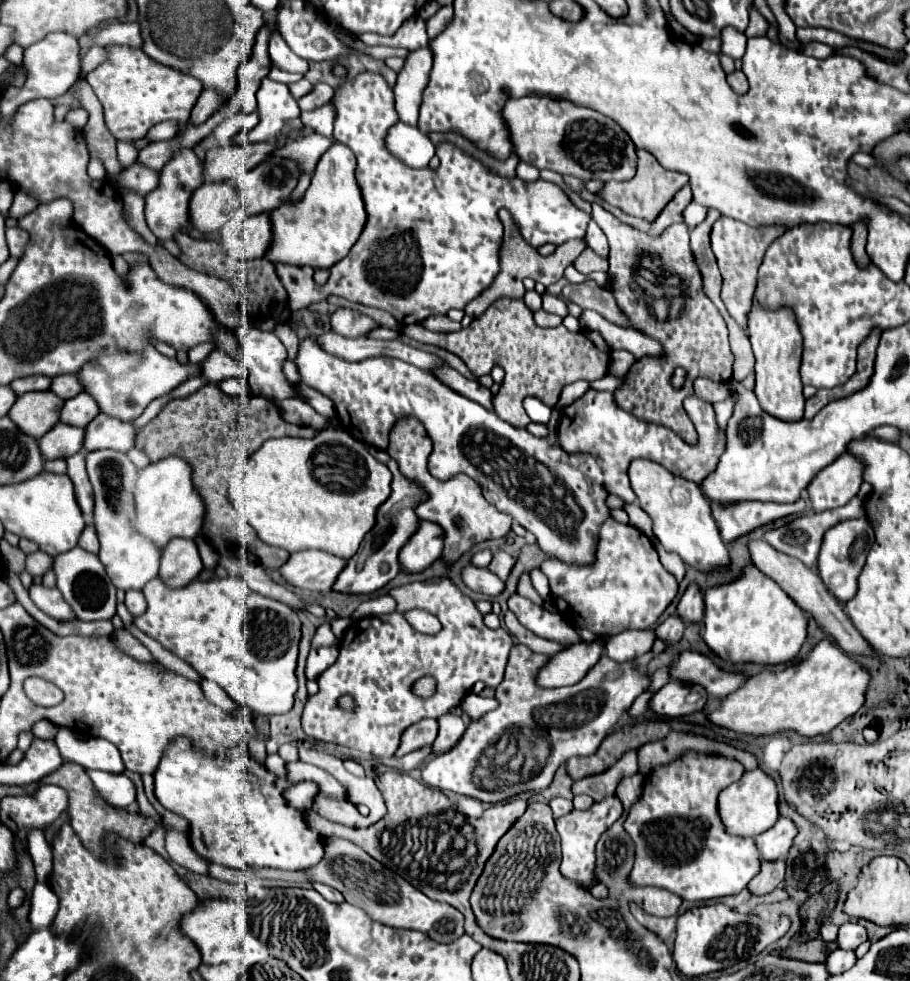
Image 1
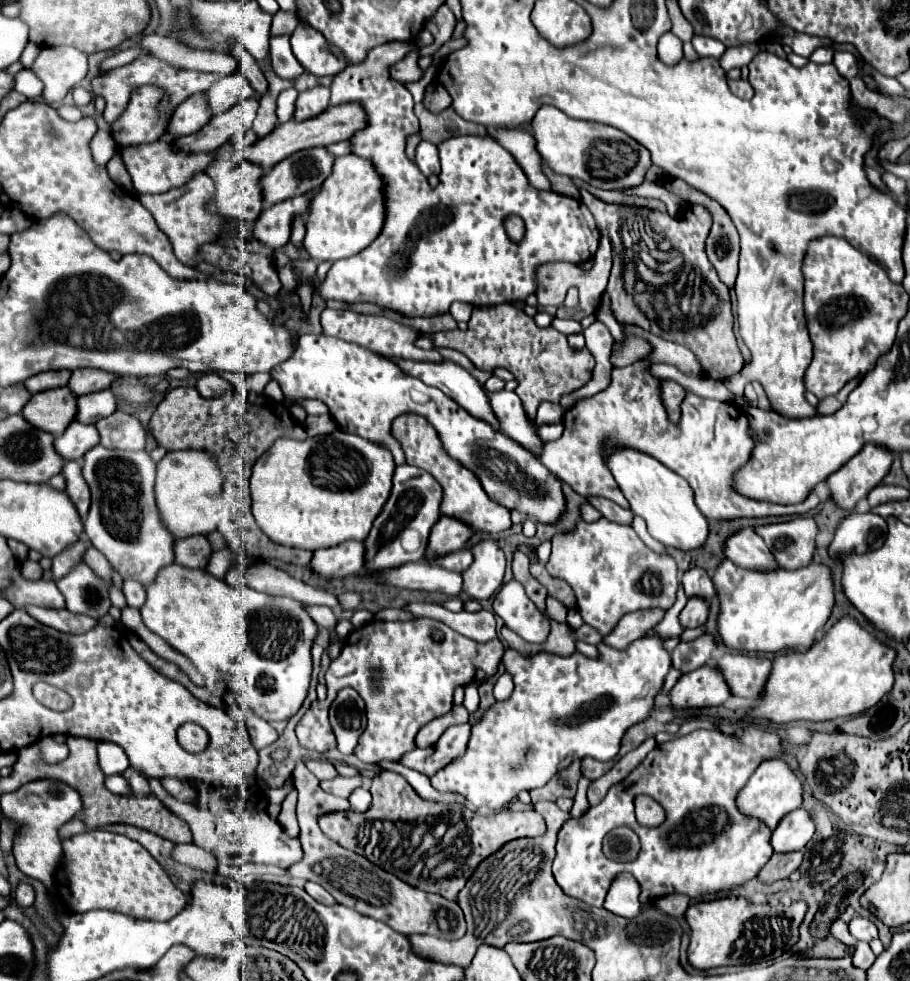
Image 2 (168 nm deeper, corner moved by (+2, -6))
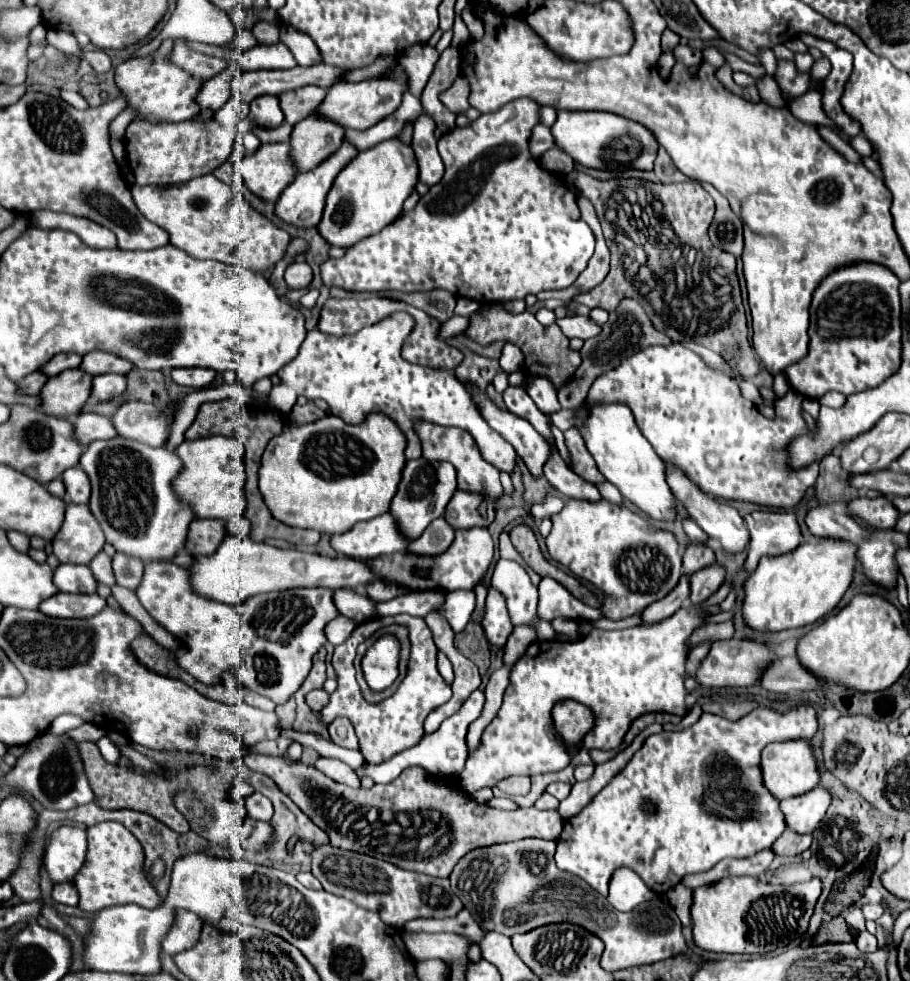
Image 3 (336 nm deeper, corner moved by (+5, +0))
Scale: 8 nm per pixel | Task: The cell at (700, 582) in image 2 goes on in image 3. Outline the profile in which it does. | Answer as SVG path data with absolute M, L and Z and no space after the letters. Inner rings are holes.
M689 545L683 555L683 575L697 573L715 563L715 553L709 545Z

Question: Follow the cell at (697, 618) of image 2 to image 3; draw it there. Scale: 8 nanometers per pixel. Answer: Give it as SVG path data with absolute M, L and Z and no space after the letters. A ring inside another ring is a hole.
M711 565L709 569L701 569L701 573L693 573L689 577L691 585L691 603L701 605L705 603L723 583L725 569L719 565Z

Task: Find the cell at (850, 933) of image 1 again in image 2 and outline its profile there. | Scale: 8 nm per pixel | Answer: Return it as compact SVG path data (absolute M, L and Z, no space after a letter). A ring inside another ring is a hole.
M854 917L850 921L850 933L858 939L858 941L872 941L878 937L878 929L876 925L870 921L870 919L864 919L864 917Z

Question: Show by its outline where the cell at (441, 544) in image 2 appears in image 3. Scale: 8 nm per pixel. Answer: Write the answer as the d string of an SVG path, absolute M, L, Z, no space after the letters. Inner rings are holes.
M457 491L451 501L447 503L447 509L443 513L443 519L453 525L453 529L473 529L473 527L487 527L495 517L493 501L487 497L477 497L473 493L461 493Z

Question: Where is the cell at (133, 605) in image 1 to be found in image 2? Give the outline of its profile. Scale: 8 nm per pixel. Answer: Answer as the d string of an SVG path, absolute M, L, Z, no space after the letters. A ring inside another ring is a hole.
M124 579L122 583L122 591L126 595L126 601L130 607L140 609L146 601L146 587L142 583L136 583L134 579Z

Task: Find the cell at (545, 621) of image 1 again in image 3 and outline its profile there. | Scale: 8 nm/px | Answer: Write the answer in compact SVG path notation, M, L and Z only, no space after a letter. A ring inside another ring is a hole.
M499 559L491 579L493 589L505 597L505 605L513 627L529 625L537 631L537 639L557 639L557 631L537 613L537 587L531 585L525 569L515 561Z

